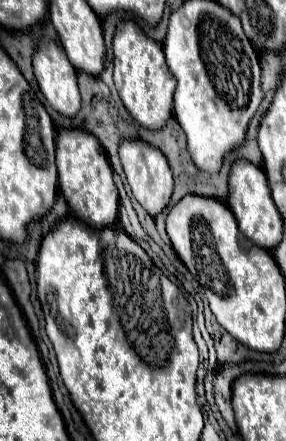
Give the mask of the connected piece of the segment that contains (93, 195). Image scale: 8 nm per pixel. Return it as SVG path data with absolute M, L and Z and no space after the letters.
M64 129L56 137L56 165L58 165L58 183L60 191L74 211L74 215L88 223L88 227L104 229L116 223L118 217L118 191L112 179L112 167L108 163L106 151L100 147L100 141L82 129Z

